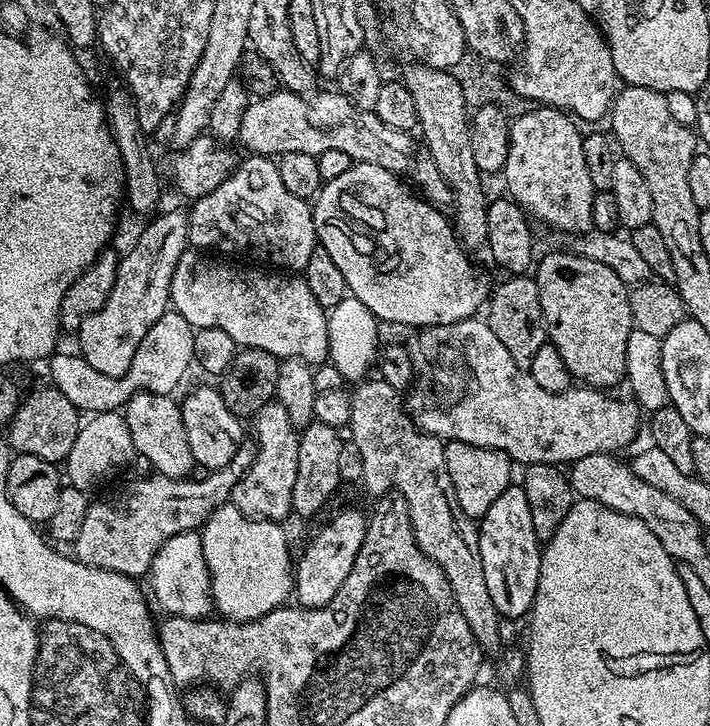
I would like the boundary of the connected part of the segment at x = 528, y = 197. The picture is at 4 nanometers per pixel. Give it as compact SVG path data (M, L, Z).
M532 106L529 112L521 114L517 120L511 121L508 133L510 146L506 154L506 162L502 179L508 187L507 195L515 200L533 221L541 220L548 228L556 232L565 232L568 238L581 236L593 230L592 211L597 190L590 182L590 170L586 170L586 154L582 154L584 136L579 132L577 121L551 106Z

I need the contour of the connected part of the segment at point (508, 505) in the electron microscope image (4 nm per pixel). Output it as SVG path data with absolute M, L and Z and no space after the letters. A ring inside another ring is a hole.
M510 486L502 490L502 494L498 494L497 500L490 505L490 510L480 517L478 531L482 574L486 578L486 590L490 590L490 602L494 602L501 617L517 621L527 617L538 590L542 542L534 534L530 502L526 502L523 487Z

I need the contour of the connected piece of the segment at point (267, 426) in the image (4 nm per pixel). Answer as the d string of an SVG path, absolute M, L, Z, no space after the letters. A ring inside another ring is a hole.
M273 400L253 417L255 452L250 470L239 480L231 492L231 503L242 514L257 520L276 523L292 512L293 490L298 476L299 433L286 408Z

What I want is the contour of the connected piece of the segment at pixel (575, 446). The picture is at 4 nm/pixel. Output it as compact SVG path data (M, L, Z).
M473 318L463 320L462 322L454 322L453 324L439 324L433 328L419 329L415 334L417 336L413 338L412 344L409 343L407 345L408 356L412 360L412 383L406 392L406 411L412 417L412 421L416 423L417 428L427 434L427 436L437 436L438 439L445 442L457 440L458 442L470 442L470 446L502 450L520 466L527 466L529 464L568 466L571 465L573 460L581 460L590 454L598 454L599 452L607 452L609 454L619 453L619 448L626 447L639 434L640 428L642 432L642 420L640 424L642 409L631 398L615 400L612 394L609 394L607 391L587 386L573 386L564 392L547 392L542 390L542 386L538 386L538 382L534 382L532 375L521 365L516 364L514 358L510 358L510 350L506 350L506 346L502 346L502 342L498 342L498 337L495 336L494 330L490 330L490 326L483 319Z

